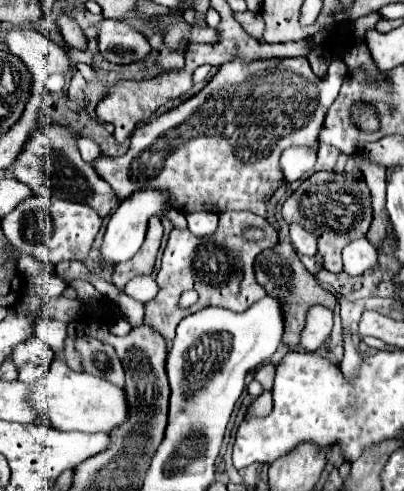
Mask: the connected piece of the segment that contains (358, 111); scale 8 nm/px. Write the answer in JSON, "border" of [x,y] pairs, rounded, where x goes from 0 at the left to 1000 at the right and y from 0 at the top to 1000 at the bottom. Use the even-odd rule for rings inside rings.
{"border":[[[889,214],[874,222],[874,242],[884,246],[886,261],[906,269],[923,269],[938,263],[938,242],[928,234],[928,226],[918,218],[903,218],[903,214]]]}

